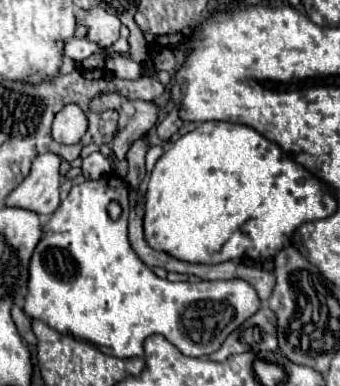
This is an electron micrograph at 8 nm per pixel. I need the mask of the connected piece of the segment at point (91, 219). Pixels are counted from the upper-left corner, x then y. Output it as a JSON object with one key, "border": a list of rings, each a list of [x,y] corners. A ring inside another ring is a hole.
{"border":[[[104,176],[104,178],[98,178],[98,180],[86,180],[84,184],[80,186],[72,186],[70,194],[66,196],[66,200],[60,202],[58,210],[52,214],[52,220],[42,228],[44,236],[40,240],[40,244],[36,246],[34,254],[32,254],[32,262],[30,262],[30,280],[28,280],[28,296],[26,296],[26,304],[24,304],[24,312],[34,318],[34,320],[42,320],[44,324],[52,326],[54,330],[58,332],[68,332],[68,328],[76,334],[84,334],[86,340],[88,336],[94,338],[94,346],[98,346],[100,350],[104,350],[104,354],[112,354],[116,358],[134,358],[134,356],[144,356],[144,340],[152,334],[162,334],[166,336],[182,354],[186,356],[196,356],[196,358],[202,358],[202,356],[210,356],[214,354],[222,344],[224,340],[228,338],[228,334],[232,334],[242,322],[246,322],[258,308],[260,308],[260,300],[256,296],[256,290],[244,282],[244,280],[218,280],[218,282],[170,282],[170,280],[164,280],[164,278],[158,278],[148,266],[144,266],[144,262],[140,262],[140,258],[136,256],[136,252],[132,250],[130,242],[128,242],[128,184],[122,182],[120,178],[116,176]],[[116,200],[120,206],[122,206],[122,216],[118,220],[112,220],[106,212],[106,206]]]}

